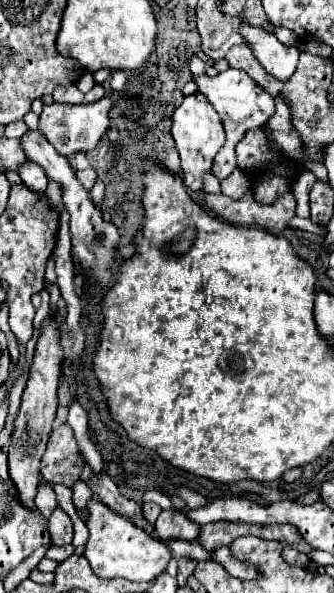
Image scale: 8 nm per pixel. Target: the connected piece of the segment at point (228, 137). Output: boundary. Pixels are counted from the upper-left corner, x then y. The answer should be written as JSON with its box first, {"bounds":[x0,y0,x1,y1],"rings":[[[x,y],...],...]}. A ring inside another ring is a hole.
{"bounds":[193,69,275,179],"rings":[[[227,69],[227,71],[219,73],[217,77],[193,75],[193,83],[197,83],[197,91],[205,95],[205,99],[215,107],[215,111],[223,119],[225,145],[223,145],[223,149],[219,149],[219,155],[215,155],[215,167],[211,171],[219,179],[225,179],[227,175],[231,175],[237,169],[235,145],[239,143],[239,139],[243,139],[243,135],[249,129],[263,127],[265,121],[269,121],[269,117],[275,113],[275,99],[271,95],[267,95],[267,91],[257,87],[257,83],[251,81],[251,77],[239,69]]]}

